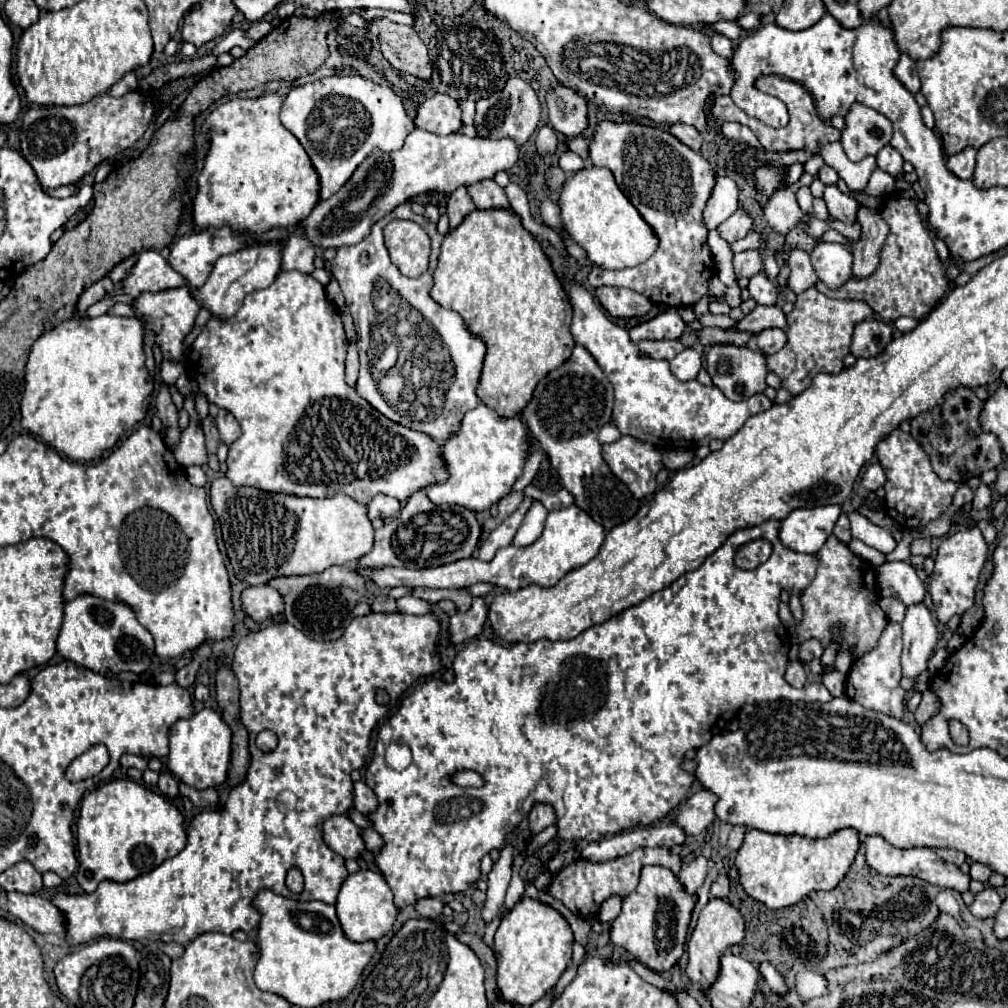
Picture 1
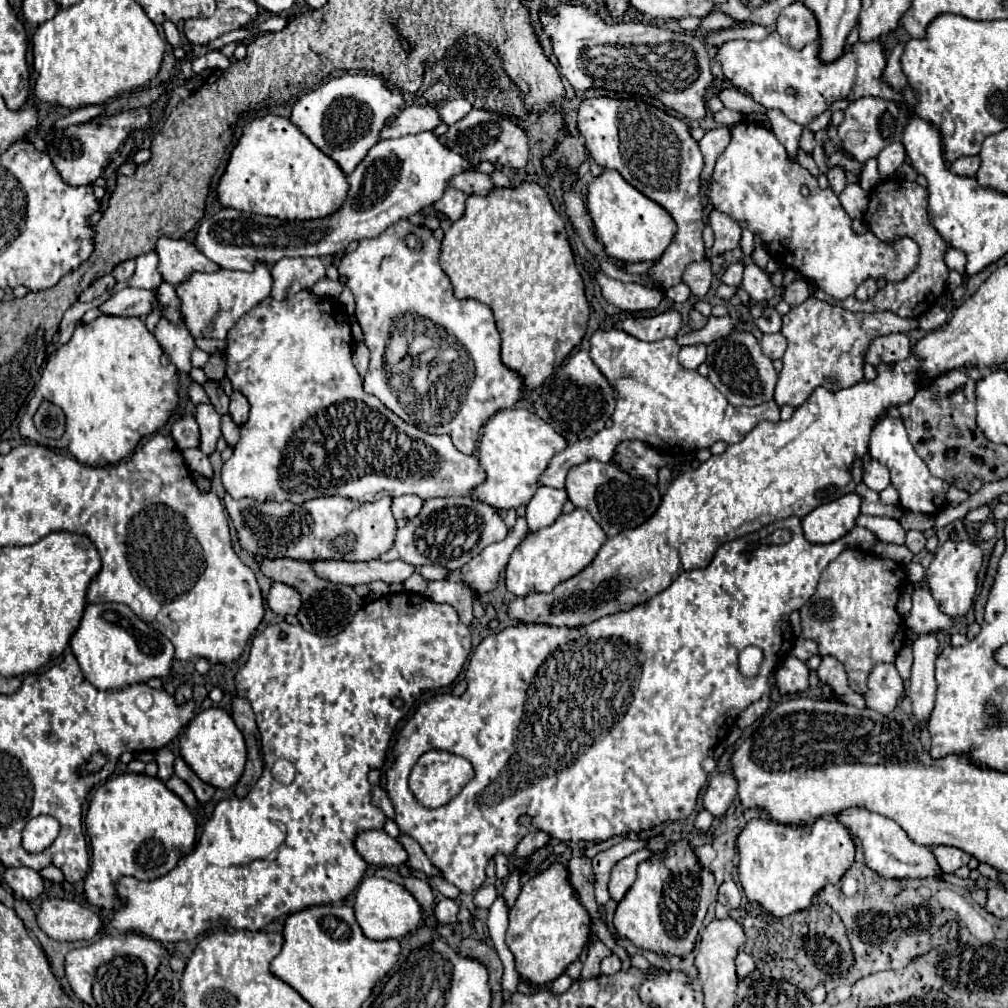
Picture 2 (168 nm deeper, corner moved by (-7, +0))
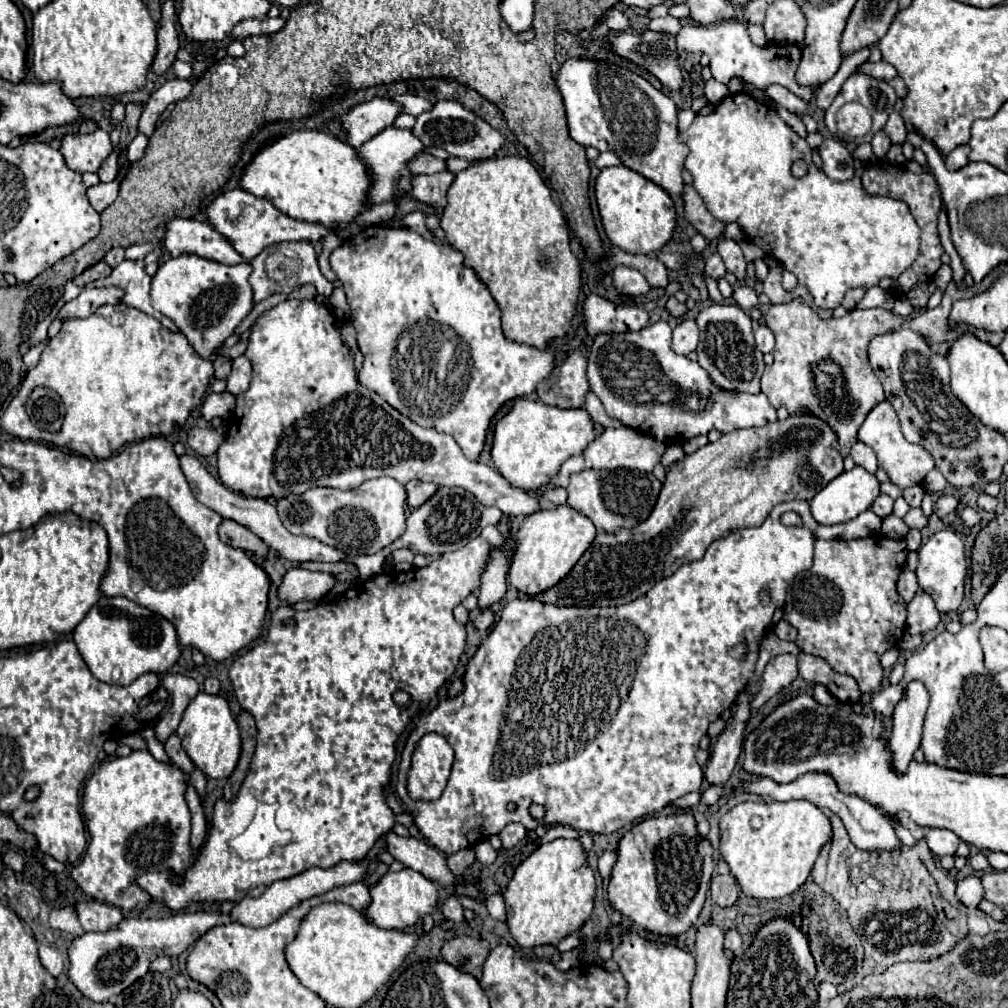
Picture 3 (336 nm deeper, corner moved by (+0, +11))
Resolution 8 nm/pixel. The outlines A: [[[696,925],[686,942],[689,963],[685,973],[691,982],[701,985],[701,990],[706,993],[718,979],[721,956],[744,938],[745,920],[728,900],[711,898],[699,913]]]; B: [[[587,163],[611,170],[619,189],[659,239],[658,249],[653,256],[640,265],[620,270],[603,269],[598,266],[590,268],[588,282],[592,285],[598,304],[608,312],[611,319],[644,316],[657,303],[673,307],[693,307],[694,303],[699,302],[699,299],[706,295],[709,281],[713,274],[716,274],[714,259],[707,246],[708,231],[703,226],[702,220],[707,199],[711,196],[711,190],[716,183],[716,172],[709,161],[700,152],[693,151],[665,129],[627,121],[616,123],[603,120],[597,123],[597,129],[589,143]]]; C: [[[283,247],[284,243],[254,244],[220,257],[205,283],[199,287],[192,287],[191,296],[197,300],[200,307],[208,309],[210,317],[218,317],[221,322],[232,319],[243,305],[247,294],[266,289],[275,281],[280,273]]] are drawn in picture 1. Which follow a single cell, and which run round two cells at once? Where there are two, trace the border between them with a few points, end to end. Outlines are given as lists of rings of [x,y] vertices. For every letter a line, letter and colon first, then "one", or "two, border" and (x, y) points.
A: one
B: two, border (592, 289), (601, 285), (628, 287), (644, 294), (653, 304)
C: one

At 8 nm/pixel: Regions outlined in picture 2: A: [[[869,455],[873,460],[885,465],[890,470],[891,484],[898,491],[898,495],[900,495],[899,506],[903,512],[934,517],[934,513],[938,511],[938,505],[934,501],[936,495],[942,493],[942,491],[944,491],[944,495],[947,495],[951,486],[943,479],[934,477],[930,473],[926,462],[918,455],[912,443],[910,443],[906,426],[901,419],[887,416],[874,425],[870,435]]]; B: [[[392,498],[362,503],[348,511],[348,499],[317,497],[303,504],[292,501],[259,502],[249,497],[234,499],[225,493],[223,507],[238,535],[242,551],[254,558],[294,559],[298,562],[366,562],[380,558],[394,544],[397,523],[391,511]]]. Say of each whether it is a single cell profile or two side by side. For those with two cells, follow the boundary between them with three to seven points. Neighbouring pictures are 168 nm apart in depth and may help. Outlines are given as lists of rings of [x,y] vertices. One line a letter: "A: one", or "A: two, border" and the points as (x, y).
A: one
B: one

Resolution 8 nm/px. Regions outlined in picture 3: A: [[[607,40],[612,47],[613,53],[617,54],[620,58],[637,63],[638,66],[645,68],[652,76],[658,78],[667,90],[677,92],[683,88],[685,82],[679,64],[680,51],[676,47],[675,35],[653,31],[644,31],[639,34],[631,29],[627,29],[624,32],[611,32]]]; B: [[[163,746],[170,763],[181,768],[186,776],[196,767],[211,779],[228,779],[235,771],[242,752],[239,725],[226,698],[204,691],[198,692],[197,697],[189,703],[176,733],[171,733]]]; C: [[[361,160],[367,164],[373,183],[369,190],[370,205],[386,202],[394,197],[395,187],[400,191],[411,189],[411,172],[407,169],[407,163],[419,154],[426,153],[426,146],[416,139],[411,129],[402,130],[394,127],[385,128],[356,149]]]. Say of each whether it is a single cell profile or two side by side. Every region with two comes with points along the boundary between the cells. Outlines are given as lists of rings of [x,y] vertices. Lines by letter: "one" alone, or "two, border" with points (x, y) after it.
A: one
B: two, border (177, 733), (184, 751), (195, 766)
C: one

